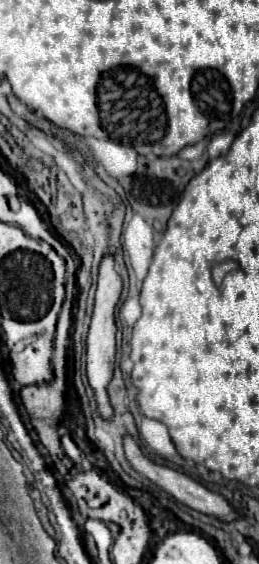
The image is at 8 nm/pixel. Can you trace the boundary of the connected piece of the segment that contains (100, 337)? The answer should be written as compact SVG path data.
M105 256L99 266L99 280L97 280L97 294L95 294L95 310L89 326L87 336L87 380L95 392L97 412L103 420L113 420L113 408L109 404L107 384L113 378L113 364L115 364L115 306L121 296L121 276L113 268L113 258Z

